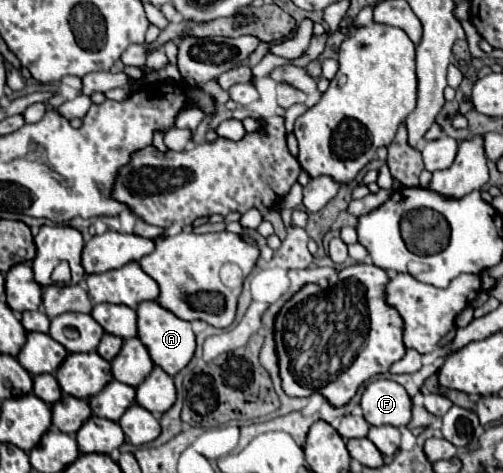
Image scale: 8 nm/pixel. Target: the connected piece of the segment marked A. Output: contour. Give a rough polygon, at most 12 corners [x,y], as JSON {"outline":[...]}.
{"outline":[[157,301],[137,309],[139,339],[157,367],[177,375],[195,333]]}

